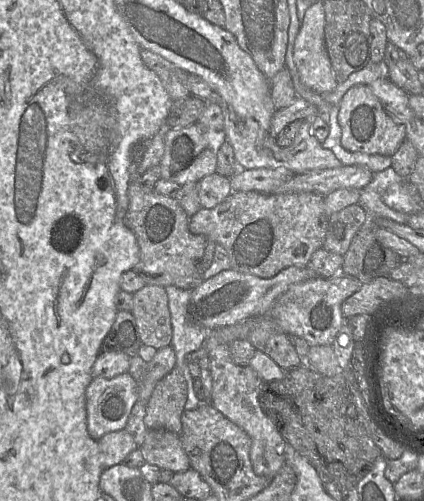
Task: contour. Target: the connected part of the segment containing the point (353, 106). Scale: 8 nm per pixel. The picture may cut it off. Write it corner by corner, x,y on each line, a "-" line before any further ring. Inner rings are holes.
355,85
345,93
338,106
338,121
342,130
341,144
351,152
392,157
407,139
405,125
391,118
368,85

